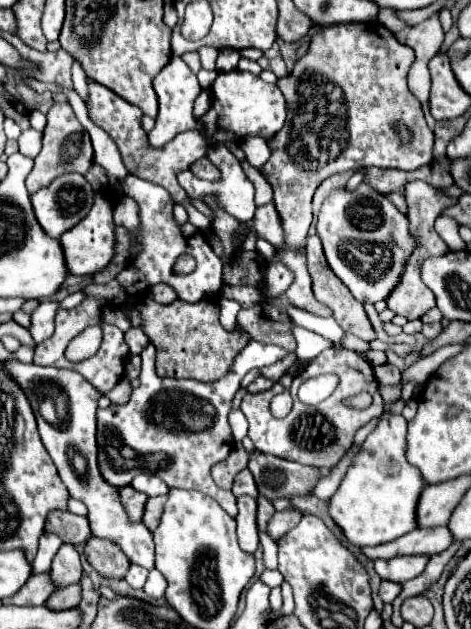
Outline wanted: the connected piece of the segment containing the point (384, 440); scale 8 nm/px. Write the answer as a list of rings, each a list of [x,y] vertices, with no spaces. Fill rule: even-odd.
[[[385,411],[353,457],[339,489],[327,501],[329,517],[339,525],[345,539],[357,547],[393,541],[417,527],[415,507],[425,483],[421,473],[405,459],[405,435],[405,417]]]

